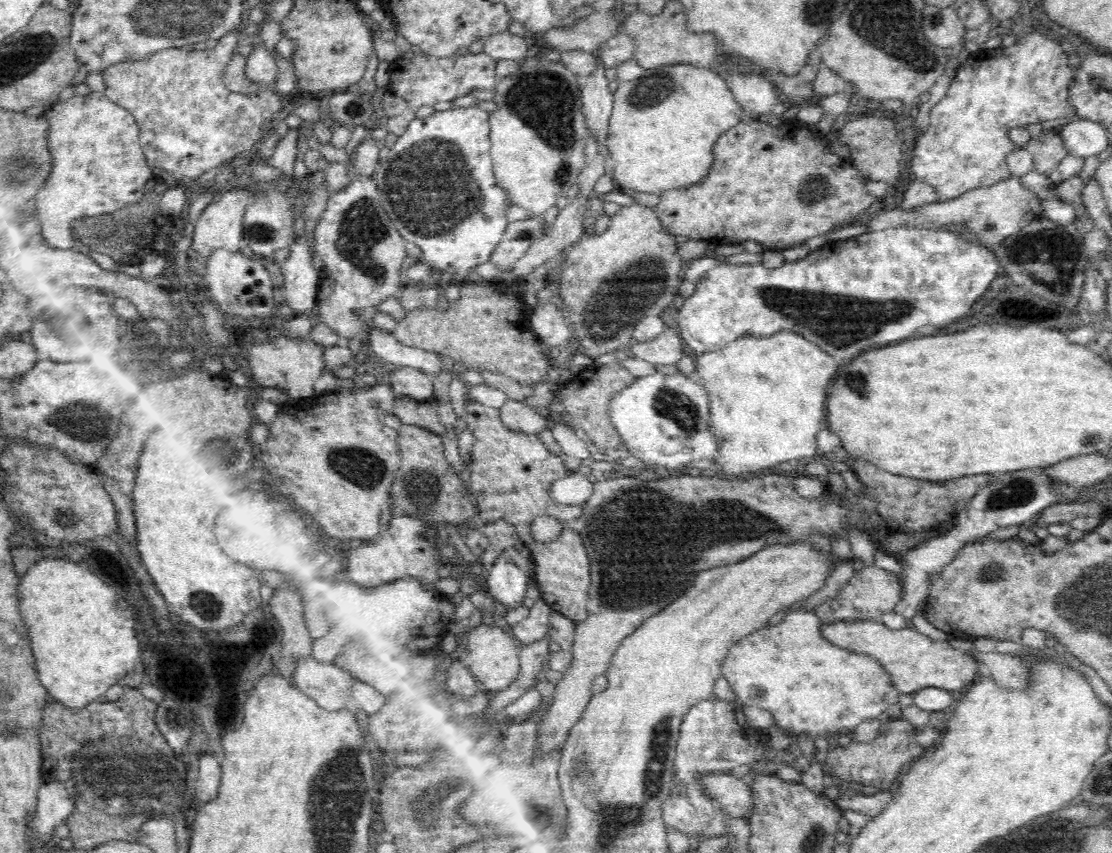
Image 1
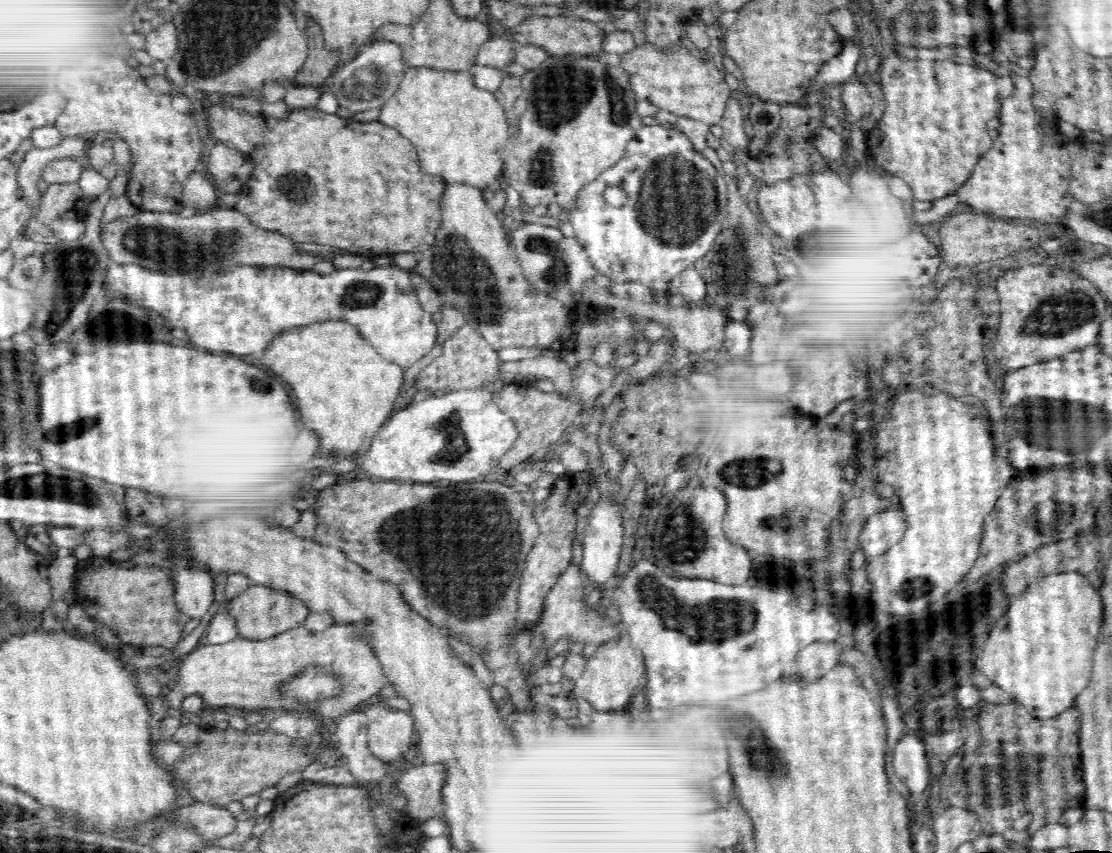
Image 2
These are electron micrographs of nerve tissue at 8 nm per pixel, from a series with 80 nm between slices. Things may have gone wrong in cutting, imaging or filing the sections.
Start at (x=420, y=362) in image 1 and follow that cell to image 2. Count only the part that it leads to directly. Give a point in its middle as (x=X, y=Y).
(x=735, y=339)

